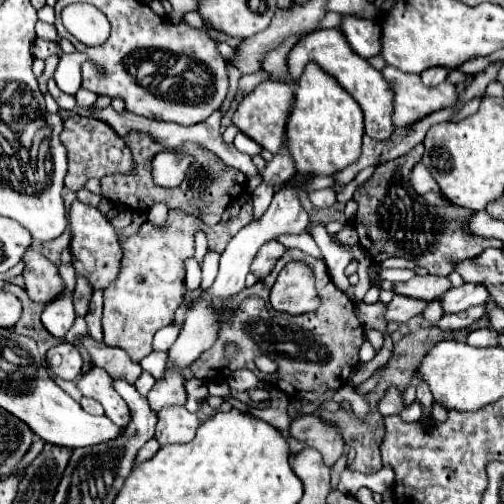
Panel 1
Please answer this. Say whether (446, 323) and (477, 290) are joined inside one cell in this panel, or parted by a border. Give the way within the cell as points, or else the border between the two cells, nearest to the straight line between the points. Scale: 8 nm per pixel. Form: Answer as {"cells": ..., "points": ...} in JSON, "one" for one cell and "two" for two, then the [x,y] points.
{"cells":"two","points":[[445,314],[456,314],[459,312],[464,312],[469,308],[488,303]]}

